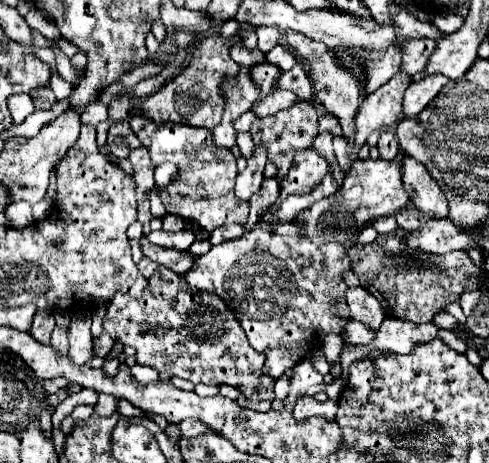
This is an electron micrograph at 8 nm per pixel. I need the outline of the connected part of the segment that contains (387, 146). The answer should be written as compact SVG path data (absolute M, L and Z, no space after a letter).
M391 130L381 134L381 138L377 142L377 148L379 148L379 156L383 160L393 160L399 154L399 144L397 144L397 138Z

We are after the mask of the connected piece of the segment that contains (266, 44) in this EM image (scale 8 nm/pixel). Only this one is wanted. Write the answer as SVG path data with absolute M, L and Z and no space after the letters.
M259 26L257 28L257 36L259 36L259 46L257 48L261 52L269 52L281 40L279 28L273 28L273 26Z

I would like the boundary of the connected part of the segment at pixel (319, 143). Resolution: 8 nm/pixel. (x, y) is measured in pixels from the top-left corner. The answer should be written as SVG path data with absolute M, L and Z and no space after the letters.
M319 132L317 136L315 136L315 142L313 142L313 148L317 150L317 152L321 152L325 158L327 158L327 162L329 164L333 164L335 162L335 158L333 158L333 146L331 146L331 134L329 132Z

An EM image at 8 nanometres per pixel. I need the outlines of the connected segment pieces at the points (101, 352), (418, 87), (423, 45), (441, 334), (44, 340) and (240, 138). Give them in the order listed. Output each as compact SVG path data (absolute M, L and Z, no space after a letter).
M103 332L101 336L93 336L93 356L103 358L113 348L113 344L115 344L115 340L107 332Z
M431 74L425 76L419 82L409 84L409 88L405 90L405 98L403 98L403 112L407 118L417 116L437 94L439 90L447 84L447 76L441 74Z
M409 40L409 44L401 48L401 72L409 76L421 72L433 48L435 48L435 40Z
M439 329L437 337L461 354L464 354L468 348L466 342L451 330Z
M41 310L41 312L37 312L35 318L33 318L33 324L31 324L29 334L31 334L37 342L41 342L41 344L49 344L53 328L55 328L55 318L53 318L53 314L47 312L47 310Z
M249 132L237 134L237 146L239 146L239 150L241 150L241 154L243 154L245 158L247 158L249 154L253 154L255 144L253 144L253 140L251 140L251 134L249 134Z

